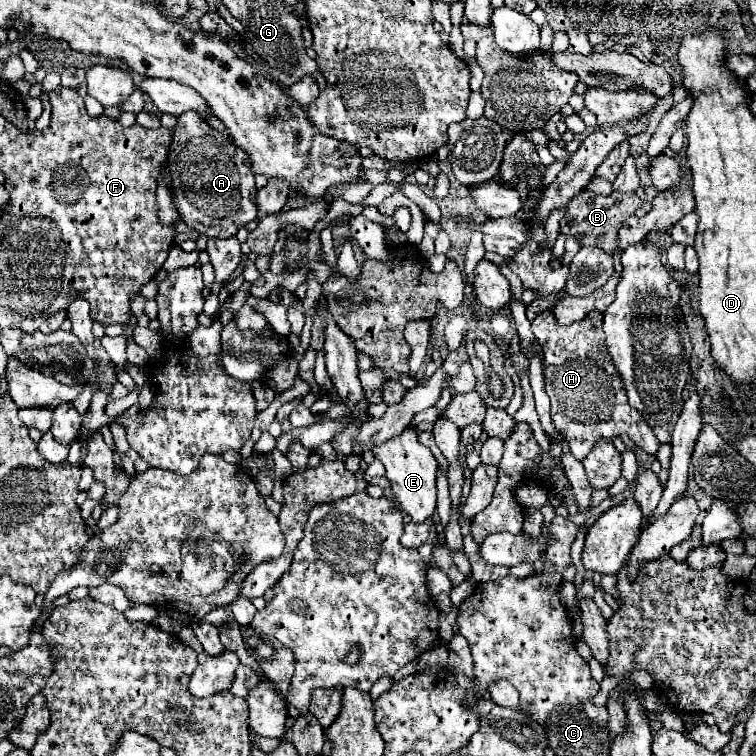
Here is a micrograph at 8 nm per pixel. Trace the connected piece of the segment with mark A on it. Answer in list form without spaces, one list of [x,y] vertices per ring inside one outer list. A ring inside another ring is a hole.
[[[195,111],[177,117],[169,147],[169,169],[173,177],[173,205],[183,223],[207,239],[227,239],[257,217],[255,175],[249,157],[225,135],[211,129]]]

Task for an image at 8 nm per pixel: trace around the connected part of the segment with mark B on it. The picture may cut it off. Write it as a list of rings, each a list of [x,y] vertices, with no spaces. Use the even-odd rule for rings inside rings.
[[[581,191],[577,197],[571,199],[571,203],[567,205],[567,213],[561,219],[561,233],[565,235],[585,235],[583,237],[583,245],[593,245],[599,247],[605,253],[611,253],[611,257],[619,255],[621,249],[617,245],[617,233],[621,229],[621,225],[625,223],[625,219],[629,219],[637,209],[641,207],[641,199],[635,193],[619,193],[615,191],[609,197],[601,197],[595,195],[593,191]]]

